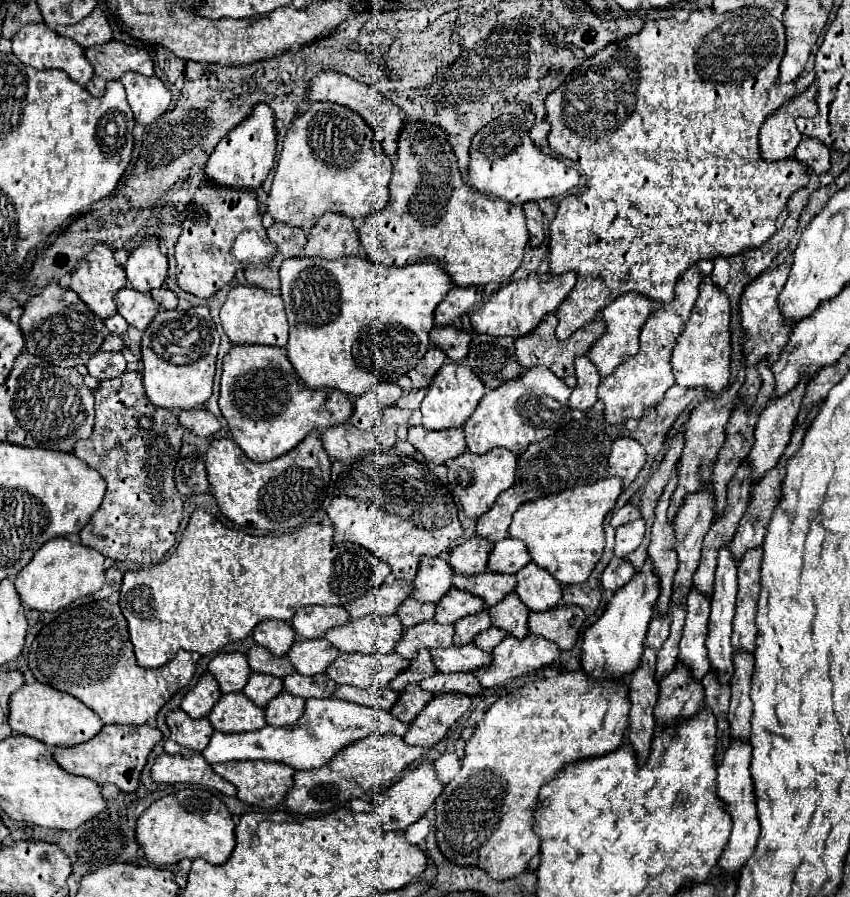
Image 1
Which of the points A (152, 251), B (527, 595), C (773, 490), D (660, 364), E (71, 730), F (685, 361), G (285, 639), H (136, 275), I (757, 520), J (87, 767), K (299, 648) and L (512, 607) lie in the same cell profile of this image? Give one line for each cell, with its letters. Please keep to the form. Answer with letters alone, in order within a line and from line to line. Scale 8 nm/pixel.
A H
B
C I
D
E
F
G
J
K
L

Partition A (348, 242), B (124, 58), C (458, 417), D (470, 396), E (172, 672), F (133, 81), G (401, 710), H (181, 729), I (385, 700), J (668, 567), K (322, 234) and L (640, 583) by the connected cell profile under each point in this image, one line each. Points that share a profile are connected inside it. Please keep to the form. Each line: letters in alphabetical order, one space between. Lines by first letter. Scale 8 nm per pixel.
A K
B
C D
E
F
G
H
I
J
L

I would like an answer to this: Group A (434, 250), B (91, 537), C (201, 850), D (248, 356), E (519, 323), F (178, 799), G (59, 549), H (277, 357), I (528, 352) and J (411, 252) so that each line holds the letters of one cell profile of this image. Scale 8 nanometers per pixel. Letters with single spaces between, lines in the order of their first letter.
A J
B
C F
D H
E
G
I

